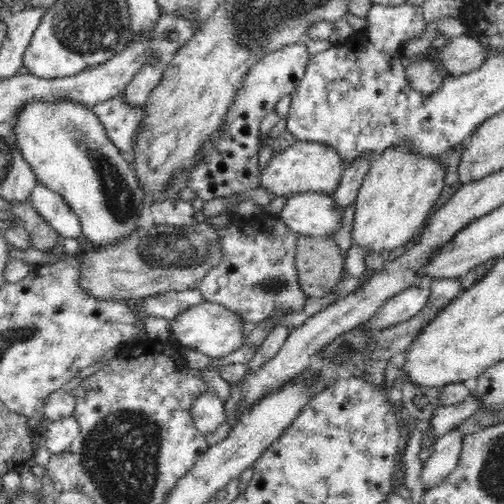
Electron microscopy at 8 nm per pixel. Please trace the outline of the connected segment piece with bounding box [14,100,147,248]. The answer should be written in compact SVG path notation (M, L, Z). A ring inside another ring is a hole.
M32 100L15 119L16 143L24 160L30 164L40 184L63 196L80 219L83 236L93 242L95 248L126 240L140 226L138 218L147 209L144 203L146 193L138 182L136 171L108 139L106 129L92 108L73 100Z

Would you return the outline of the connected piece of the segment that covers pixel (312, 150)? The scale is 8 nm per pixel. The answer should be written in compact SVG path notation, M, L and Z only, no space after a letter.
M297 140L278 156L273 156L268 166L261 173L260 186L263 186L275 197L285 195L287 198L303 192L334 194L342 178L344 163L338 151L326 144Z

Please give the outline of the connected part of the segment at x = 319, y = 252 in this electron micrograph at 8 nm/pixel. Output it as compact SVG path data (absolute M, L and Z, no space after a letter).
M299 235L296 242L296 271L300 288L307 298L322 298L332 292L332 288L343 278L342 252L328 236Z

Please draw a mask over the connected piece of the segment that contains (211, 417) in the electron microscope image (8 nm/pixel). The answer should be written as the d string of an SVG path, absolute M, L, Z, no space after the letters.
M210 392L198 396L190 412L200 434L210 436L214 430L223 431L226 411L224 411L224 402L217 397L217 394Z

